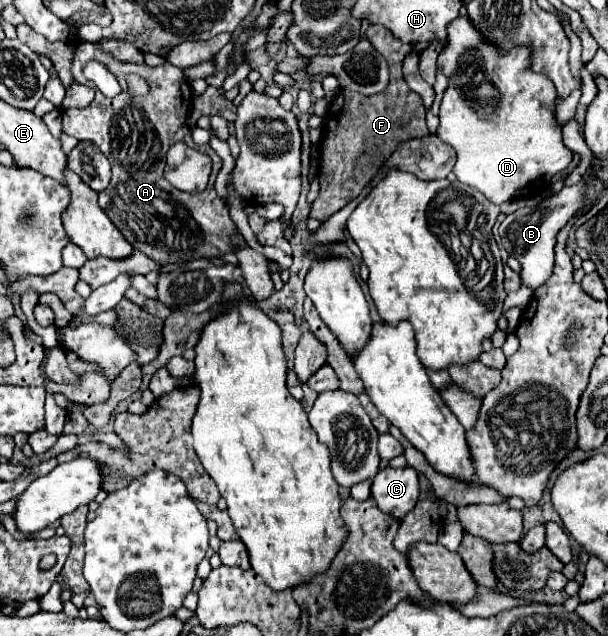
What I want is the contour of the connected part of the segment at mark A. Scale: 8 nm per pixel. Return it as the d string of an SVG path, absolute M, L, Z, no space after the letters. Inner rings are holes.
M75 41L73 43L73 63L71 73L73 79L81 85L89 85L95 89L95 101L85 109L63 109L63 133L73 135L79 141L95 143L103 155L109 159L113 169L113 179L105 191L99 193L99 205L113 221L113 225L123 233L123 237L143 251L147 257L157 261L159 265L181 261L181 259L201 259L201 257L223 257L235 253L231 239L239 235L237 225L229 215L229 205L217 197L213 183L217 171L221 169L221 159L207 145L195 145L191 139L191 131L187 125L187 111L191 105L191 89L183 79L179 67L171 63L163 63L159 67L149 65L133 65L121 63L117 57L107 53L99 43L91 41ZM89 59L99 59L115 71L117 81L121 83L121 95L113 99L105 99L97 87L87 81L81 73L83 65ZM137 73L149 85L149 93L143 97L129 95L125 75ZM183 141L189 147L207 153L213 159L213 169L209 177L209 187L201 193L185 193L175 189L163 175L165 153L169 145Z

